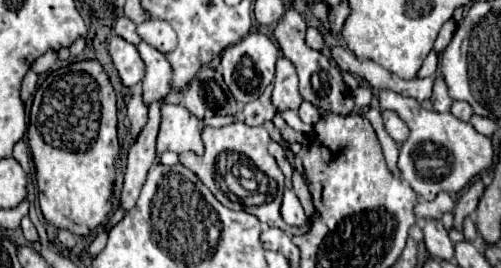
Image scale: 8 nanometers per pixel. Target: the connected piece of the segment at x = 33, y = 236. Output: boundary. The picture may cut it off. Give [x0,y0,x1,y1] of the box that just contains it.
[22,216,40,244]

